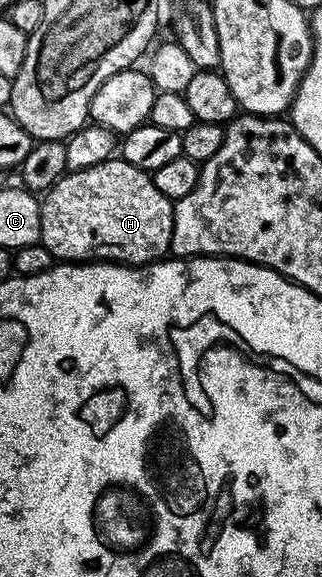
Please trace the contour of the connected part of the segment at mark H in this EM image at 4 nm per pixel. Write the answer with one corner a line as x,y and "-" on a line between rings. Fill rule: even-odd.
111,158
101,160
98,164
93,164
87,168
75,168
67,171
66,175
61,176
58,181
50,188
50,191
41,197
42,205
42,238
41,247
46,247
54,255
53,259
58,262
86,262
91,258
97,258
102,262
121,262
124,264
148,264
167,255
166,251
171,251
174,239
174,205
167,196
160,194
156,190
151,173
143,172
142,169
132,166
128,161
121,158

